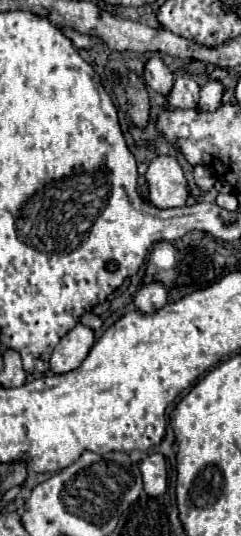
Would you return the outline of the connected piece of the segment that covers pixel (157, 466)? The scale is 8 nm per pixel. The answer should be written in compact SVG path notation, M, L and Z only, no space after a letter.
M154 452L140 462L140 474L144 480L144 492L148 496L164 494L164 490L166 490L166 462L160 452Z

